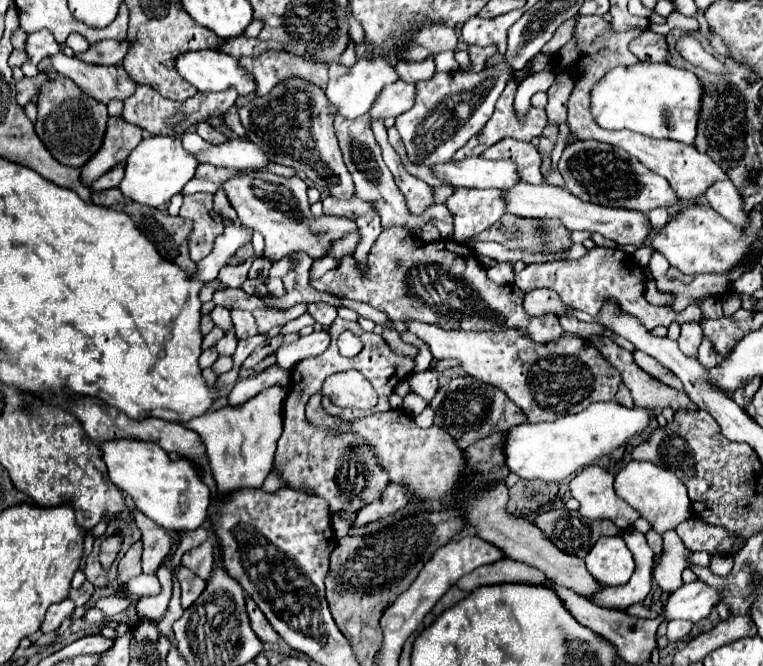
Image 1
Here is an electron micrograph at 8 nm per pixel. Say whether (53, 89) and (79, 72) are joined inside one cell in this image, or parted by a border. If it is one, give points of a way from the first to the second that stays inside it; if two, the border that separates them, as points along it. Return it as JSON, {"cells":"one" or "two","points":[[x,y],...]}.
{"cells":"two","points":[[58,75],[67,76],[88,96],[107,105]]}

